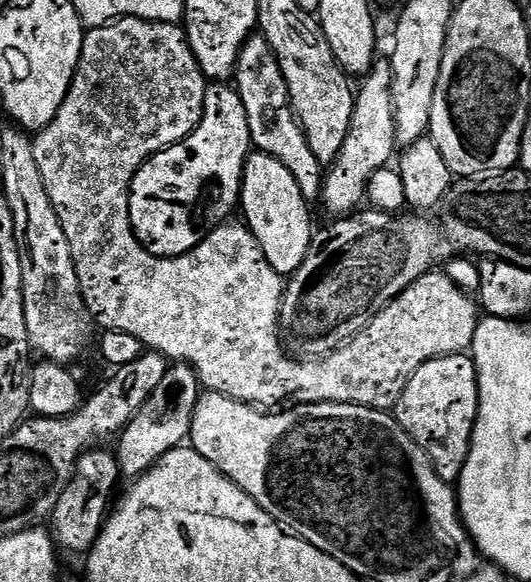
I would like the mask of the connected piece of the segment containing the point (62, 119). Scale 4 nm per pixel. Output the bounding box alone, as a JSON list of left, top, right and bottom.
[33,17,479,410]

